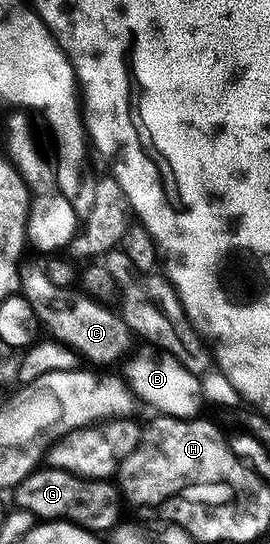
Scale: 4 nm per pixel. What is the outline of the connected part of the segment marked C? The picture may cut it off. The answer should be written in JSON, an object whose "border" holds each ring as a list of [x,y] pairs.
{"border":[[[23,263],[19,268],[19,293],[24,296],[30,304],[32,312],[35,314],[37,323],[41,329],[51,339],[59,342],[81,359],[86,358],[94,364],[112,364],[118,361],[126,351],[129,350],[132,340],[134,341],[133,333],[130,332],[128,324],[125,323],[123,317],[116,313],[111,307],[105,304],[98,303],[91,296],[87,296],[83,291],[74,289],[73,287],[62,287],[55,285],[50,281],[47,271],[40,265]]]}

